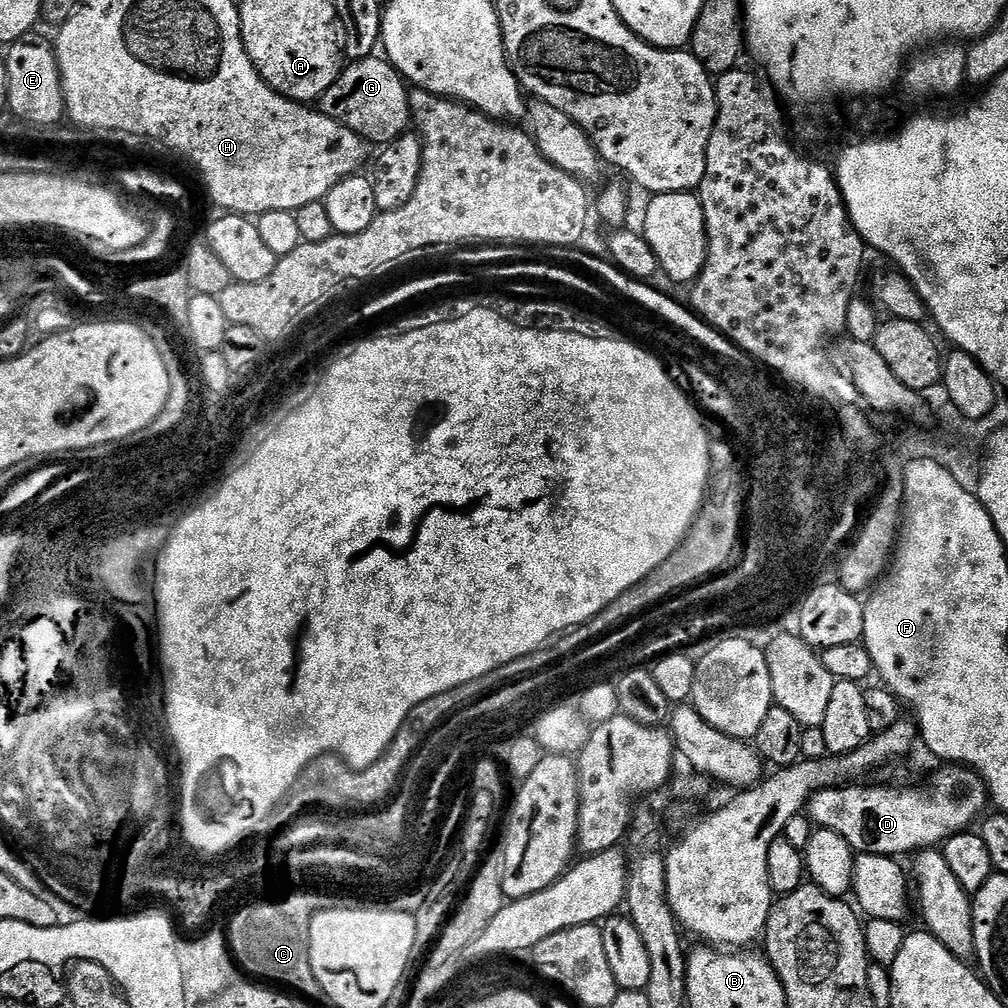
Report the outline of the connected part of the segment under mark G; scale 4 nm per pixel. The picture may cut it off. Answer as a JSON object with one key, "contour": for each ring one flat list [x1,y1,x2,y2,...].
{"contour":[[376,54,364,60,351,61,341,71,334,86,320,97,318,108,325,116,334,118,334,122,358,134,361,140,373,140,376,146,383,146,404,135,409,131,412,120,409,85,396,67]]}

